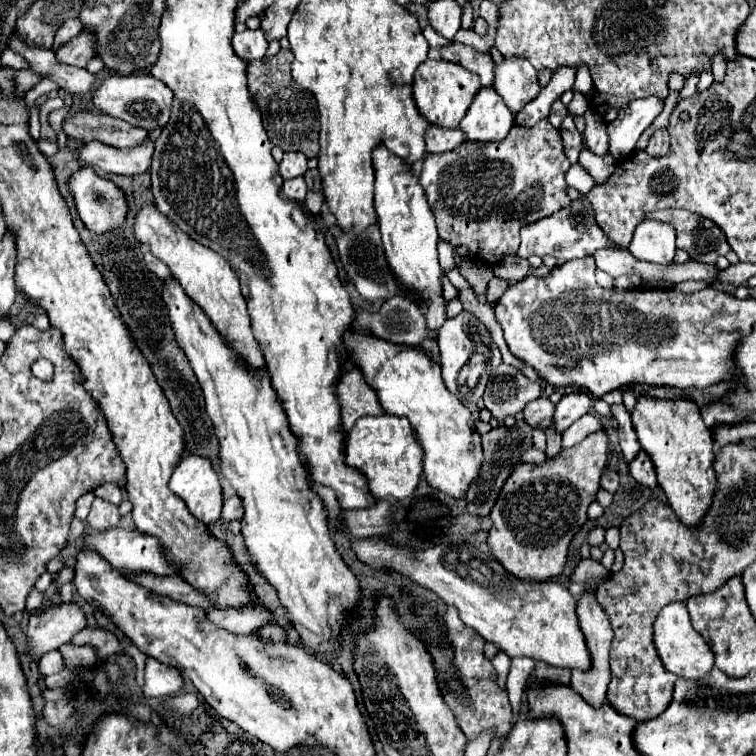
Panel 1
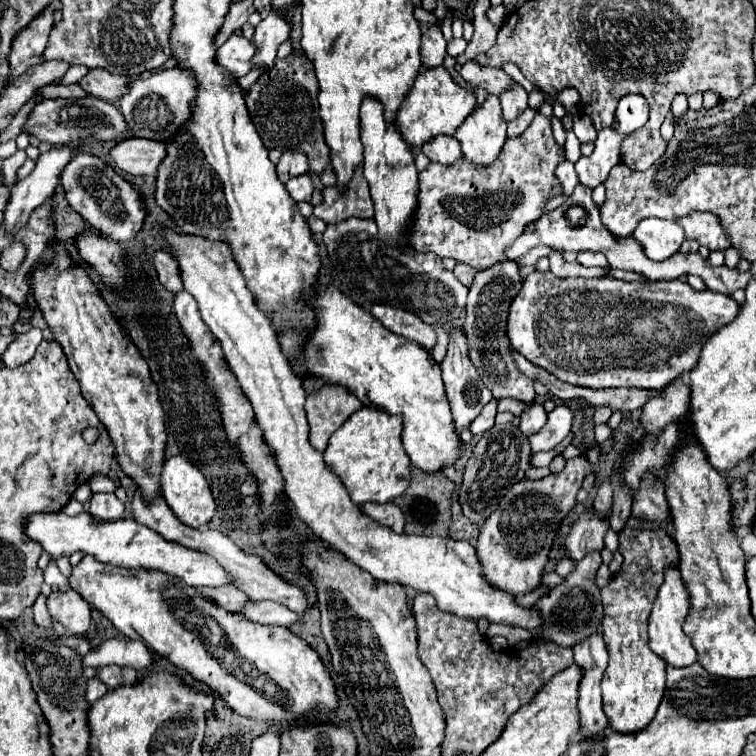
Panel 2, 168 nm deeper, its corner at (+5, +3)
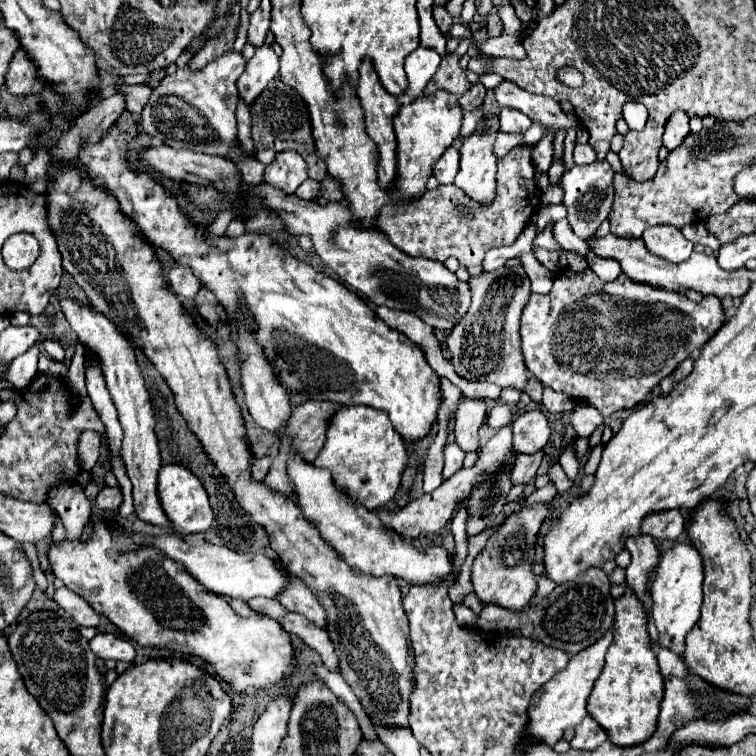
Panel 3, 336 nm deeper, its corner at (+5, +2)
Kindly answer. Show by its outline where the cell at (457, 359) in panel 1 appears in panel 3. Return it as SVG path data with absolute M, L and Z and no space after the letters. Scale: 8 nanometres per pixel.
M461 398L457 416L455 416L455 442L463 452L479 454L479 426L485 422L485 402L475 398Z

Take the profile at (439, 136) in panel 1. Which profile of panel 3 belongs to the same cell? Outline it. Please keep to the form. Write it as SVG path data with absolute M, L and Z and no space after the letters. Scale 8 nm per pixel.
M447 148L445 154L437 160L433 168L433 176L439 180L439 184L453 184L455 174L459 170L457 160L459 160L459 152L455 148Z

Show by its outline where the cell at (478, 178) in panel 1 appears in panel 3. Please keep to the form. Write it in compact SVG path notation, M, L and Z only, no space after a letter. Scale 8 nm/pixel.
M517 146L499 160L497 196L489 208L473 204L473 200L469 200L469 196L465 196L465 192L453 184L439 186L437 190L427 190L419 200L387 204L377 222L381 232L409 256L423 256L435 262L445 262L449 256L455 256L471 276L481 274L485 252L489 248L513 244L531 220L535 208L541 204L541 190L533 180L535 166L531 160L531 150L533 146Z

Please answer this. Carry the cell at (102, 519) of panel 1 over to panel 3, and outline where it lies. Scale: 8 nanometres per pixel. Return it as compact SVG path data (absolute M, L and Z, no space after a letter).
M105 486L99 496L97 496L97 510L99 512L115 512L123 502L123 494L121 494L121 488L115 486L115 488L109 488Z

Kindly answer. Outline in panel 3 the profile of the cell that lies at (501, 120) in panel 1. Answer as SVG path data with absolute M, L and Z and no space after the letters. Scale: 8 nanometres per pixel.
M487 118L487 132L475 132L463 140L461 168L453 184L457 184L471 200L481 206L489 206L495 200L495 172L497 158L493 154L493 142L497 136L497 118Z

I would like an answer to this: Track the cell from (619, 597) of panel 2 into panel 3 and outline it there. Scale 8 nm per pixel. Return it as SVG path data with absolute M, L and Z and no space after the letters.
M627 588L625 596L615 600L615 608L617 608L615 626L613 626L615 640L613 640L609 652L607 652L605 668L603 668L601 676L597 678L597 684L595 684L593 692L591 692L591 696L587 698L587 712L607 732L611 744L635 746L635 744L641 744L647 738L651 738L655 728L657 728L657 718L659 718L661 700L663 700L663 676L659 674L659 664L657 664L655 652L651 650L651 642L649 642L649 634L647 634L645 608L637 600L633 590Z

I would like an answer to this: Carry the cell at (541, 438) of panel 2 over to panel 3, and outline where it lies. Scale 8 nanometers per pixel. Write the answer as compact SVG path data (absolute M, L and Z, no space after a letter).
M543 452L529 454L529 456L527 454L519 454L517 456L517 464L513 468L513 474L511 474L511 484L513 486L519 486L519 484L527 486L535 478L541 460L543 460Z

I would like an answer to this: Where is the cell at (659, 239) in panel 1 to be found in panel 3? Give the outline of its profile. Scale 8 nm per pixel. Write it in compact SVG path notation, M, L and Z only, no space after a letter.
M673 226L647 228L643 232L643 242L647 250L667 262L683 262L693 252L693 244Z

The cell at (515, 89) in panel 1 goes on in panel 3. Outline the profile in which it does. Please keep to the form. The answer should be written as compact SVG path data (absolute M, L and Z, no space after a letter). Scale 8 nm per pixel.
M501 108L501 114L499 114L499 128L501 132L511 132L511 134L523 134L527 128L531 126L531 120L513 110L513 108Z

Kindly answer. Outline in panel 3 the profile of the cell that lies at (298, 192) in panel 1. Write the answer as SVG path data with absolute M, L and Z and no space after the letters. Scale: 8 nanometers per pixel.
M305 180L299 188L297 188L297 196L301 196L303 200L315 200L319 196L319 190L321 190L321 184L317 180Z

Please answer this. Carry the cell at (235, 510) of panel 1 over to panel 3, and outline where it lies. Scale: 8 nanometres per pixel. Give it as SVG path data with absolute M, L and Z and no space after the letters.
M263 456L263 458L255 460L253 466L251 466L251 470L253 470L253 478L255 480L263 480L265 474L267 474L267 470L269 470L269 456Z

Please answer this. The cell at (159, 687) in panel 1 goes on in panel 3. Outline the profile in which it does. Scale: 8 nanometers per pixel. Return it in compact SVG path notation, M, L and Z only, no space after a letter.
M99 632L91 640L91 650L103 658L103 660L123 660L123 662L133 662L135 660L135 648L129 644L129 640L109 634L109 632Z

